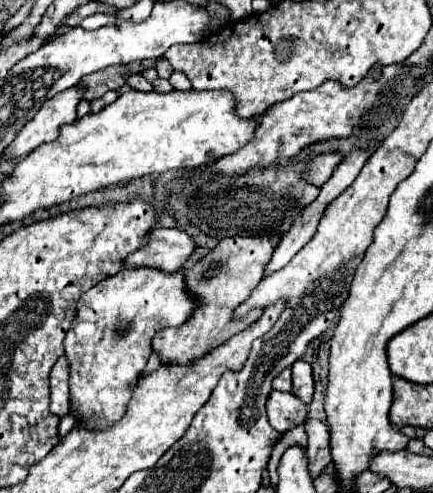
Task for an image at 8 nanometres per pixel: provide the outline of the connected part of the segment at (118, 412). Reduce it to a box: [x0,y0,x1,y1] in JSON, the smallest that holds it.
[65,269,195,429]

